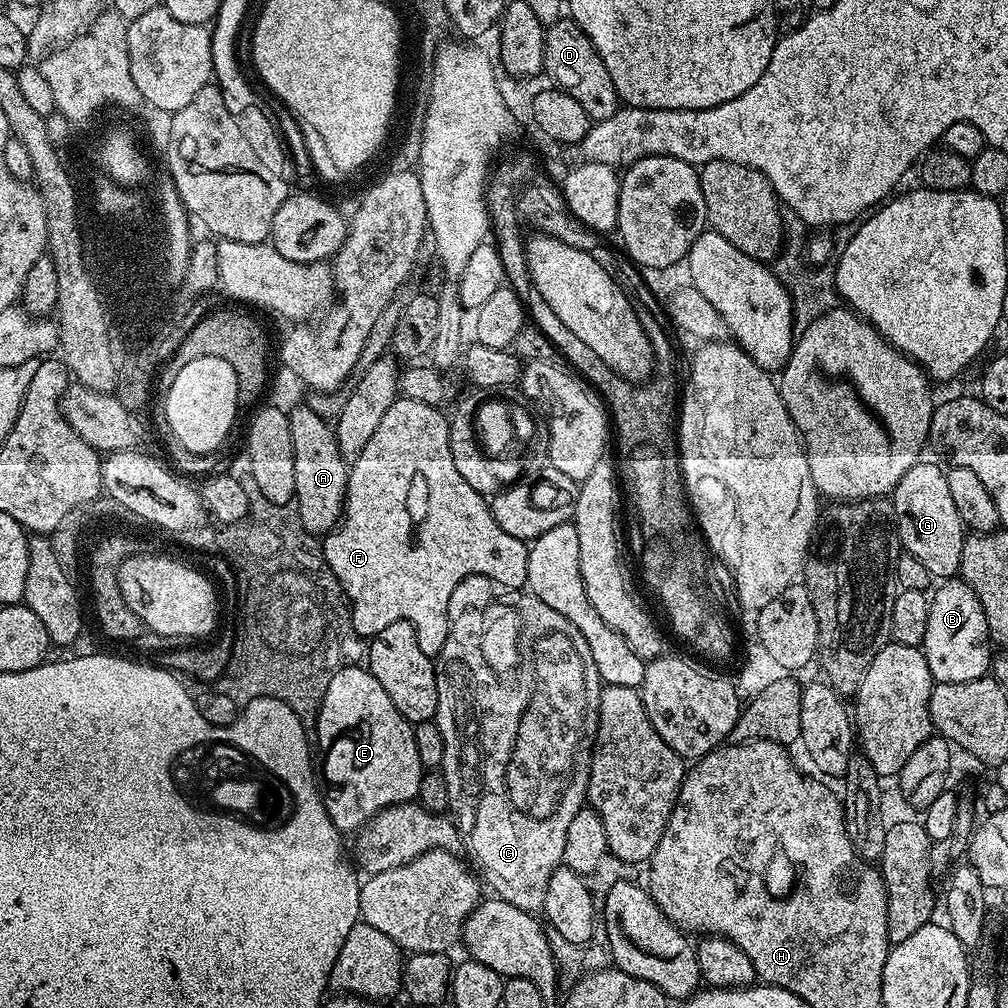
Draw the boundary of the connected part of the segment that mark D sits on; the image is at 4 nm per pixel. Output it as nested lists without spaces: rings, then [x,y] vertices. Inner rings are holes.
[[[570,18],[547,25],[544,33],[544,72],[555,87],[570,94],[574,102],[582,105],[589,121],[614,118],[622,106],[620,95],[614,90],[614,82],[610,82],[610,70],[606,70],[606,62],[602,62],[594,42],[590,42],[587,34]]]

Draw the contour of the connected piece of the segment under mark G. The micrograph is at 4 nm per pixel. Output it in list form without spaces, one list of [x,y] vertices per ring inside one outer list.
[[[919,462],[910,466],[891,492],[892,508],[896,511],[896,532],[900,535],[903,551],[918,558],[934,578],[952,578],[959,573],[960,555],[966,529],[954,506],[946,471],[936,464]]]

